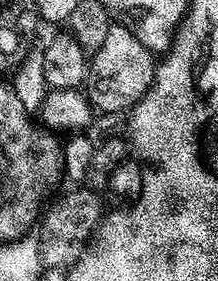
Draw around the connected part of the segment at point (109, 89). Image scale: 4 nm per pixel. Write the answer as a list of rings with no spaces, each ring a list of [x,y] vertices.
[[[113,22],[107,31],[107,38],[104,39],[103,46],[96,50],[91,58],[91,84],[97,87],[97,93],[92,93],[91,96],[94,109],[100,110],[102,113],[118,114],[132,109],[133,105],[139,103],[143,94],[147,94],[147,90],[153,85],[154,71],[154,53],[150,52],[147,46],[143,46],[143,42],[139,42],[139,38],[135,38],[135,34],[128,26],[124,23]]]

